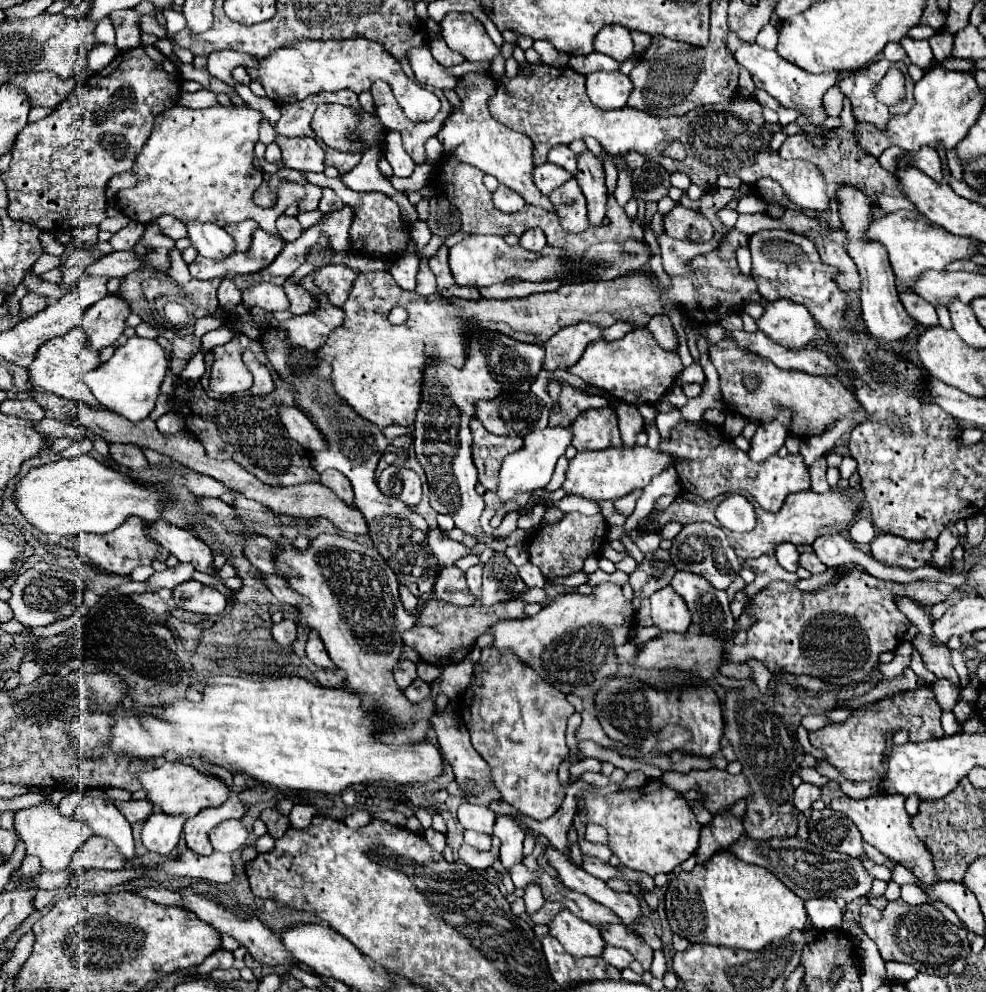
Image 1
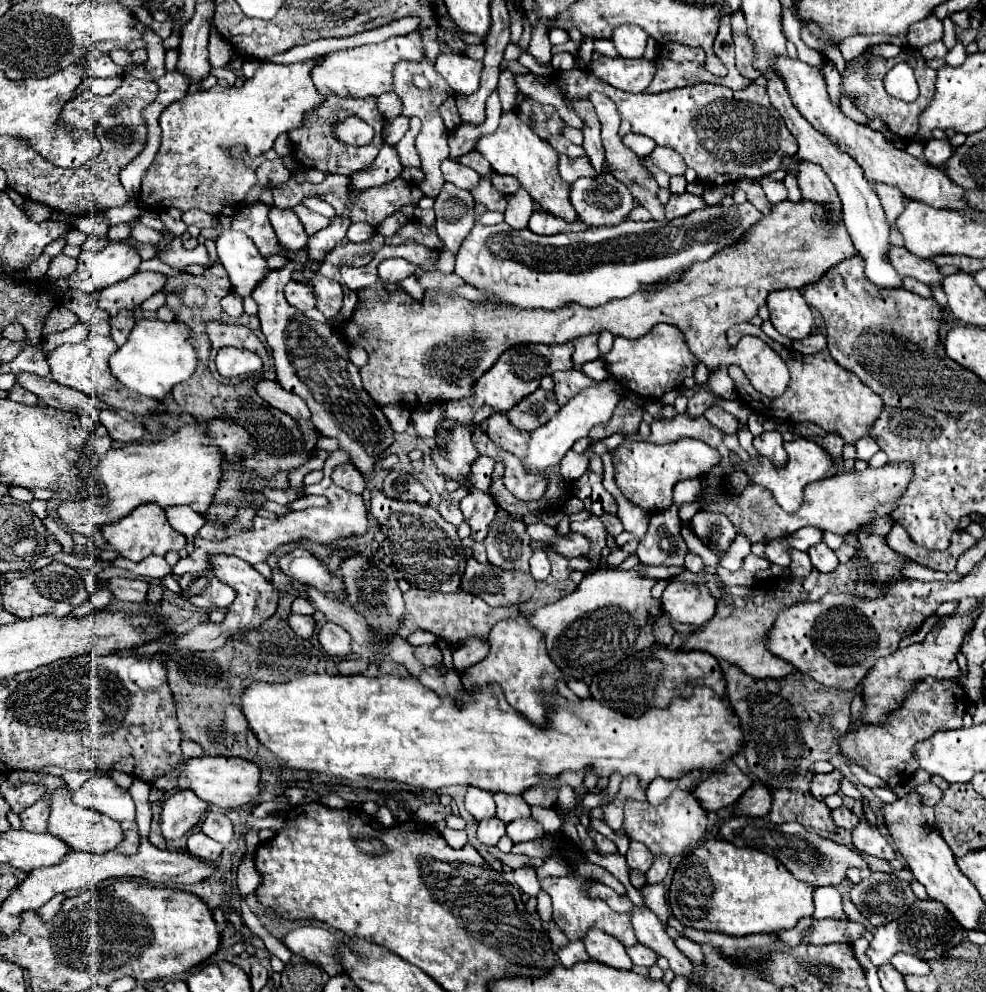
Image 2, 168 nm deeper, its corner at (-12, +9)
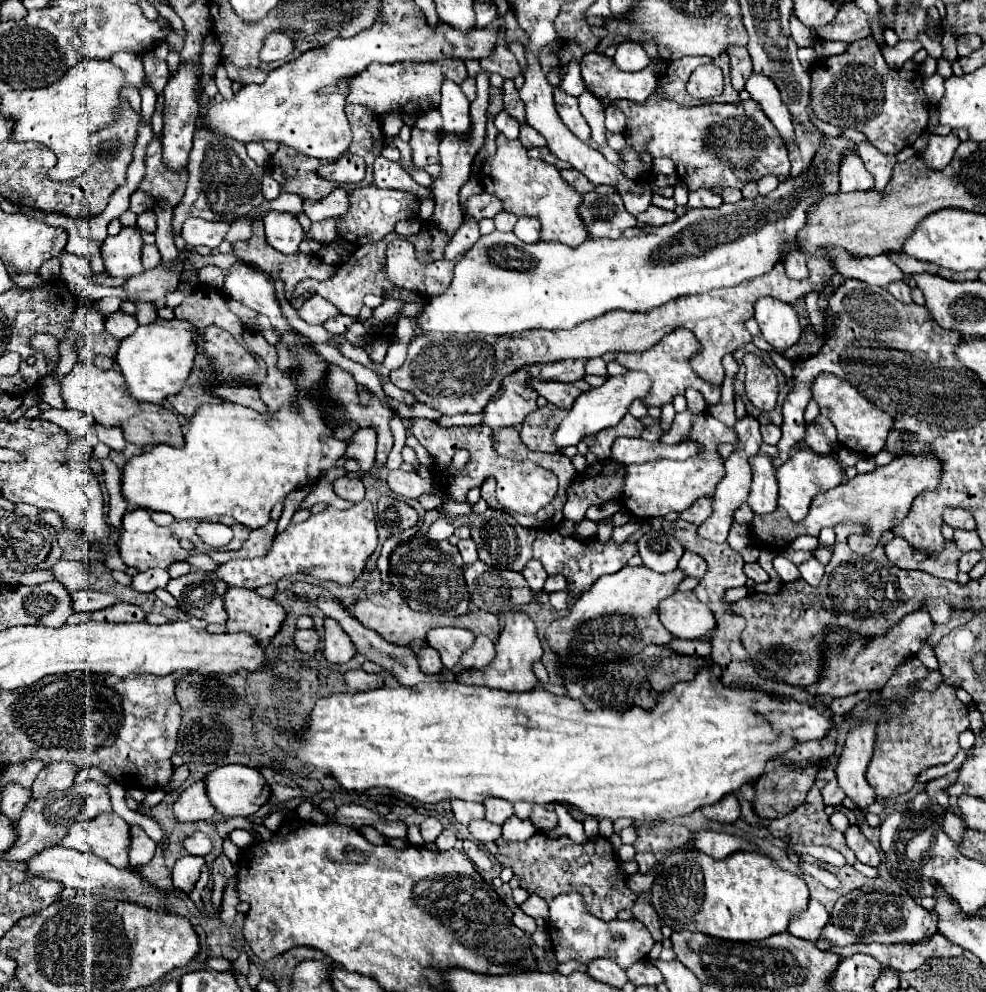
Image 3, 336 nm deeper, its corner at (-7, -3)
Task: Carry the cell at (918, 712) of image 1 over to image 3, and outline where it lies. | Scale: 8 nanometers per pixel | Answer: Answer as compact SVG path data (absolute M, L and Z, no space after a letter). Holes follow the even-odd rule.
M901 672L893 674L891 682L895 682L895 686L889 686L887 696L889 698L901 698L905 700L905 712L901 718L891 718L887 724L883 724L883 736L877 736L875 742L875 754L869 762L867 768L867 782L871 784L871 788L877 792L877 796L881 798L897 798L905 792L909 792L915 784L915 778L921 770L937 766L937 764L947 764L955 758L957 750L959 750L959 742L957 736L969 728L969 718L967 718L967 706L955 696L955 686L947 686L941 684L935 692L921 692L917 688L913 688L911 684L901 684Z

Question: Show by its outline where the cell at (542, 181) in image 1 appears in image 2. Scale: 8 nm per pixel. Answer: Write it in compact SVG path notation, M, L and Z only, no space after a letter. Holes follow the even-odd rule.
M560 156L560 176L564 182L572 184L578 178L586 176L586 178L596 178L596 170L592 168L590 160L586 160L586 156L582 158L570 158L570 156Z

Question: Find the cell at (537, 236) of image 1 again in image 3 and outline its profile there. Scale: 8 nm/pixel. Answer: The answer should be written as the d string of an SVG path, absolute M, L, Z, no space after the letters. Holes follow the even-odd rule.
M519 218L513 234L523 240L523 242L539 242L541 234L541 224L537 218Z

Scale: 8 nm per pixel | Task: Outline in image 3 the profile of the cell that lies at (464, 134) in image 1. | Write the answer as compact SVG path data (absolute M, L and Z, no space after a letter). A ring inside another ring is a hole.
M497 134L497 152L487 158L487 168L489 180L483 180L483 188L501 198L503 210L515 212L517 216L537 218L541 222L541 240L557 240L567 246L579 246L585 238L589 238L577 212L583 196L559 176L555 166L529 158L527 148L519 140L507 140L503 134Z

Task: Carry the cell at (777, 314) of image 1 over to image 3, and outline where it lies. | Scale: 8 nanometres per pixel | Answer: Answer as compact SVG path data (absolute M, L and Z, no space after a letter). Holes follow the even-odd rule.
M759 298L755 304L755 320L765 340L777 350L785 352L801 338L801 324L797 312L781 300Z

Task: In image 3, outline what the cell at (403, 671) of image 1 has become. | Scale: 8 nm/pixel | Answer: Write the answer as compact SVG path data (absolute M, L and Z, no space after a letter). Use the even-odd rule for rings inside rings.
M427 644L417 652L417 660L419 660L421 672L425 672L425 674L441 674L443 672L443 664L441 664L439 654Z

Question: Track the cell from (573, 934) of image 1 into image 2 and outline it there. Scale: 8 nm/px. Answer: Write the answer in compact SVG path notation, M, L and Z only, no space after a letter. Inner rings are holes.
M590 930L584 938L584 944L586 944L586 950L592 960L602 962L612 968L618 968L618 970L632 968L632 960L626 954L626 948L614 936L608 936L598 930Z

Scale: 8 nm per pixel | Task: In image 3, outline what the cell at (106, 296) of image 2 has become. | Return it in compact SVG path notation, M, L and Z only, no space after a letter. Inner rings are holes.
M157 266L153 270L145 270L133 278L129 278L121 290L127 296L133 298L143 298L149 302L157 302L161 298L165 298L165 294L169 294L171 290L177 288L179 284L179 266L175 266L173 270L167 270L163 266Z

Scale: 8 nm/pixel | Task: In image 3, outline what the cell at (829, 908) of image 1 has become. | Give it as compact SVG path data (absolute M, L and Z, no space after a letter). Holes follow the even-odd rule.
M811 898L809 906L807 906L807 912L803 912L797 918L791 920L789 932L797 938L817 942L821 938L821 932L823 932L827 922L829 922L829 912L825 910L825 906L819 900Z

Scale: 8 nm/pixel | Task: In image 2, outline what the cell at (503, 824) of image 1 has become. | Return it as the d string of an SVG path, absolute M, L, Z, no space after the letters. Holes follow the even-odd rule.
M496 792L494 800L496 800L496 816L500 820L504 820L506 824L516 820L516 818L528 818L530 816L530 806L520 796Z

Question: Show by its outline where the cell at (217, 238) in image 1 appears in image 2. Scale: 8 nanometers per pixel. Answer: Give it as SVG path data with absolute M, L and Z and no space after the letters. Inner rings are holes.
M222 230L222 236L216 240L218 258L228 270L230 282L238 296L250 296L254 288L270 272L266 258L254 248L254 242L244 236L244 232Z

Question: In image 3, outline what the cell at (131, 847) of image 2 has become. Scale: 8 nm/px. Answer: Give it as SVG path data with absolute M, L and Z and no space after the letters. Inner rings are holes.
M131 826L131 848L129 848L129 862L133 868L147 864L153 858L155 842L143 832L139 826Z

